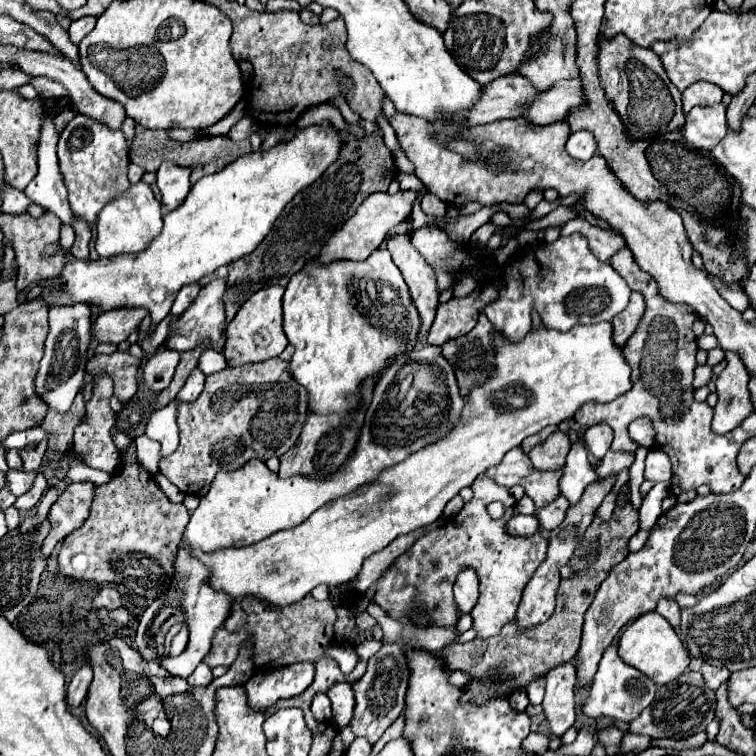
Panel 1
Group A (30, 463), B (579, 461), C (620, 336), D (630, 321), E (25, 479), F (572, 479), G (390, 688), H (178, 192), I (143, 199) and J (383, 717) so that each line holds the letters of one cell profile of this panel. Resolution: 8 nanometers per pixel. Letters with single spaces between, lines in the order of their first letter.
A
B F
C D
E
G J
H
I

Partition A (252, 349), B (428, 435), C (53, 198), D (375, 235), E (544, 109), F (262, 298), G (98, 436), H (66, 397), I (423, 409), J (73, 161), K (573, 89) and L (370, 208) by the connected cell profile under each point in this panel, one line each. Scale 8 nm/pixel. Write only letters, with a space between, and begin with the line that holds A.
A F
B I
C
D L
E K
G
H
J

